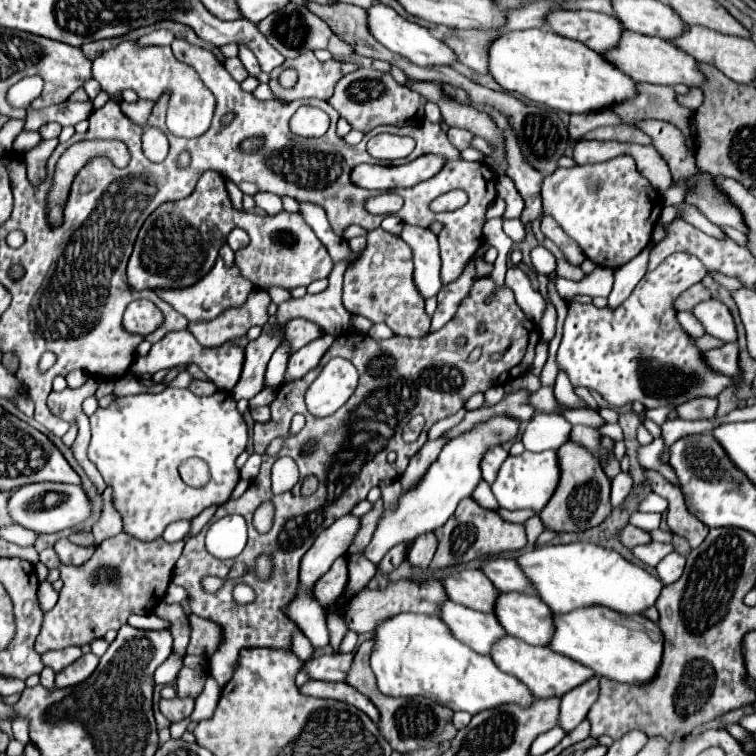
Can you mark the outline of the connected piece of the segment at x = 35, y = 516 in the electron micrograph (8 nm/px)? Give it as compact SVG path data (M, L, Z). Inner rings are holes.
M56 482L26 484L10 494L8 514L14 520L14 524L18 524L22 528L28 528L36 534L52 534L52 532L70 528L74 524L82 524L90 516L90 502L88 502L84 490L74 484L56 484ZM46 494L54 494L54 504L48 504L48 506L44 504Z

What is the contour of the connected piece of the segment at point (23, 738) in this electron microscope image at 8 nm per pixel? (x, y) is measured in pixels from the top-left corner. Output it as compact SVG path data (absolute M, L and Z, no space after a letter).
M16 718L16 720L12 722L14 738L26 744L26 742L28 742L28 726L30 726L30 720L26 720L26 718Z

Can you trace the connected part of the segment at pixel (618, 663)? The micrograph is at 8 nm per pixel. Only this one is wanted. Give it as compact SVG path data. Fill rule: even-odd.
M582 606L566 614L554 614L554 636L548 648L592 668L598 676L644 684L658 672L658 664L662 662L662 644L664 636L658 624L646 616L624 616L606 606Z

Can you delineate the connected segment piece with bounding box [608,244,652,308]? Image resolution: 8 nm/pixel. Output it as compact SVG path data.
M646 246L636 258L632 258L628 264L618 268L614 272L614 288L608 296L608 308L618 308L634 290L634 286L640 282L640 278L646 274L646 258L650 254L650 246Z

